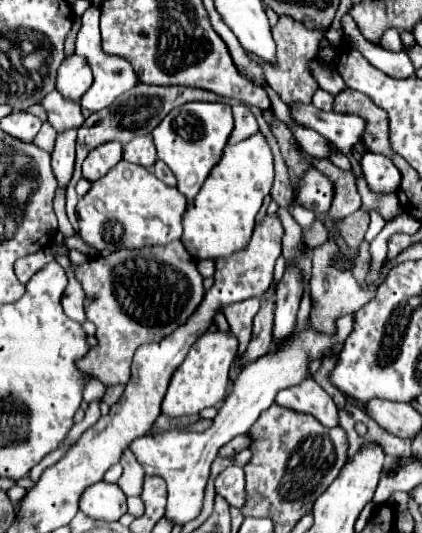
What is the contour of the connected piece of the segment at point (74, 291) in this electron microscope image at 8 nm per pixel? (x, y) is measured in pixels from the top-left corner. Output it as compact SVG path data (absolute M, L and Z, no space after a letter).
M60 256L58 262L66 268L68 272L68 286L64 290L64 296L62 296L62 308L64 308L64 314L76 322L84 322L86 316L84 316L84 308L82 308L82 302L84 302L84 292L82 292L82 286L76 282L74 274L70 272L68 268L68 256Z

